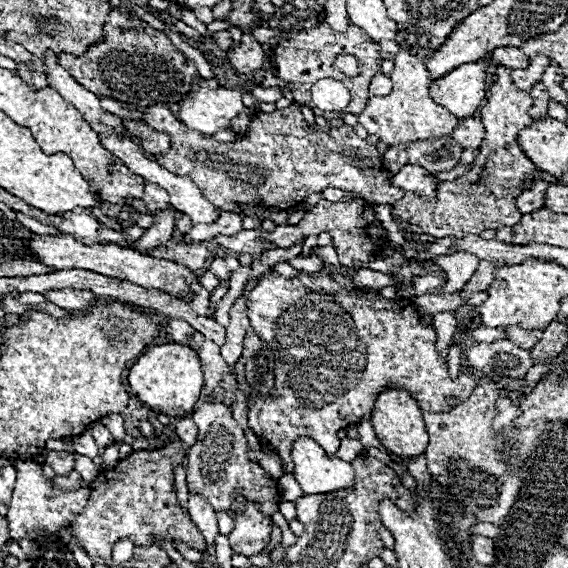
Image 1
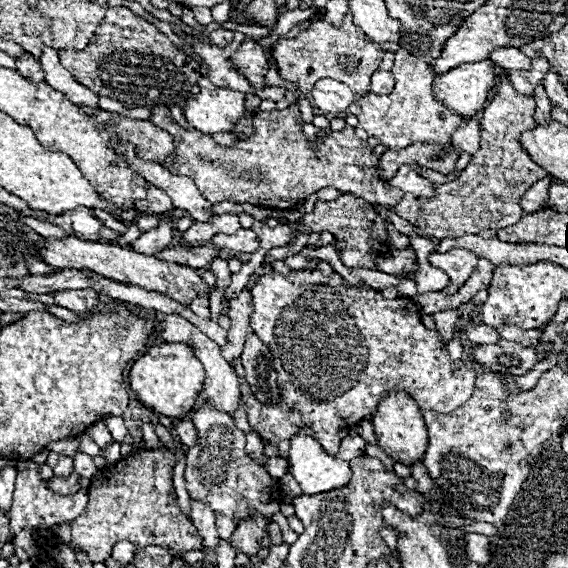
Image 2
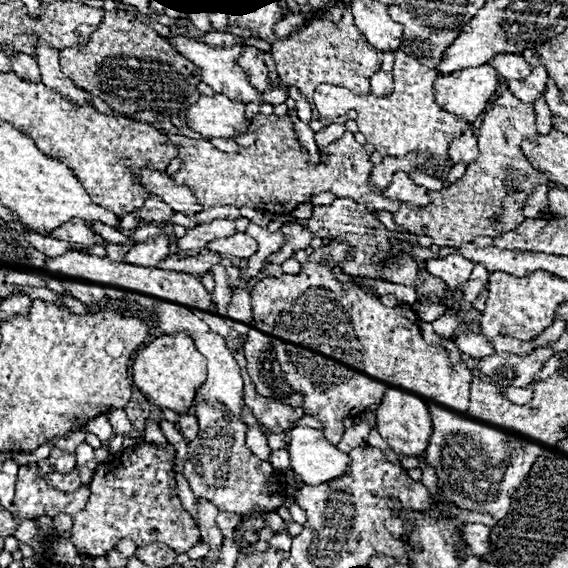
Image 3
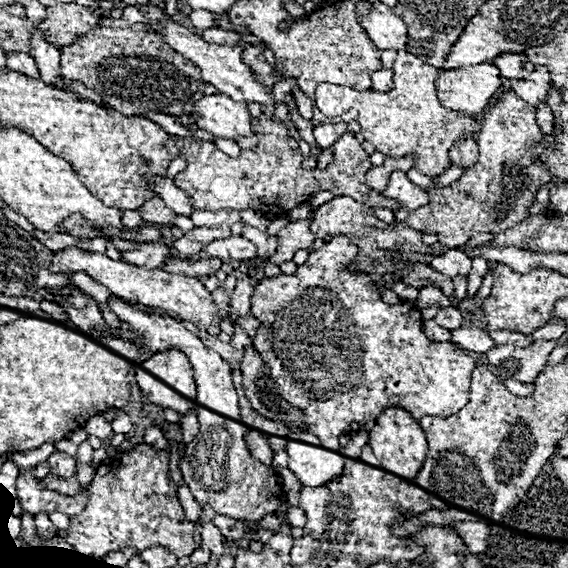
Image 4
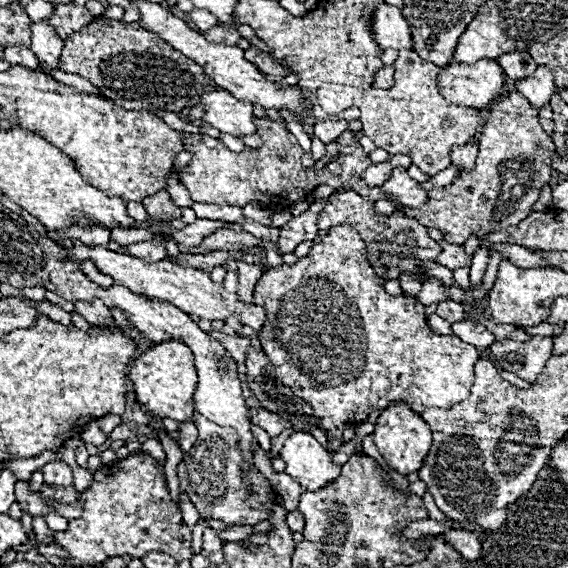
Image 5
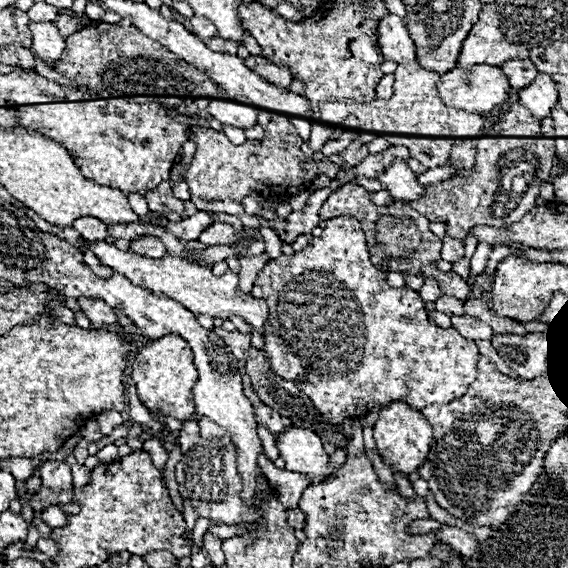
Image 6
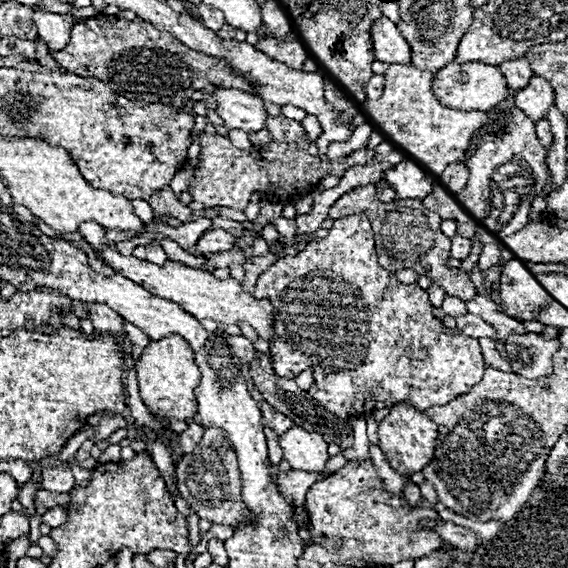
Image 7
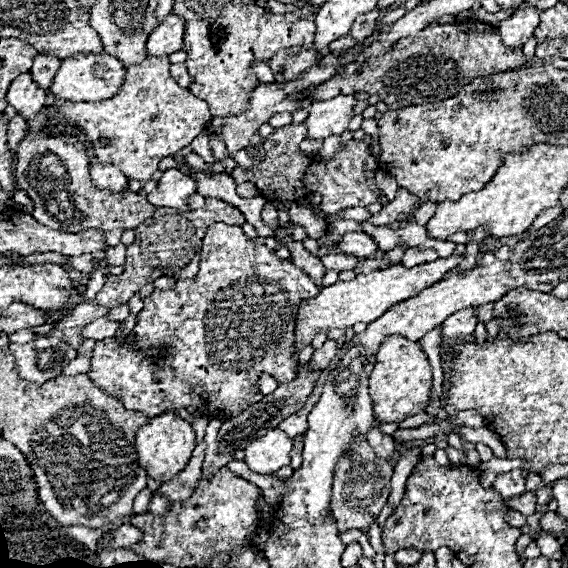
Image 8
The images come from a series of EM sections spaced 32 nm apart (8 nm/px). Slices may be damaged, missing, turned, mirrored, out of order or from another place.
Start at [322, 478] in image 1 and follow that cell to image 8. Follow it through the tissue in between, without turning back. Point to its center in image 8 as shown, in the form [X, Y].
[267, 455]

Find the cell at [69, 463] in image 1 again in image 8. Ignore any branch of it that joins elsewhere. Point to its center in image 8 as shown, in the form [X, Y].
[507, 485]

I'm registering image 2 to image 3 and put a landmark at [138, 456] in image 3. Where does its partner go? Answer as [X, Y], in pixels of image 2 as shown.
[136, 463]

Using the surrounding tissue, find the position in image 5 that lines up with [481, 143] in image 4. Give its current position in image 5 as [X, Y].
[482, 140]

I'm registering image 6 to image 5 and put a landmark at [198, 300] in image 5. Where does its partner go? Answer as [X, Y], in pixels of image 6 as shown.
[198, 295]

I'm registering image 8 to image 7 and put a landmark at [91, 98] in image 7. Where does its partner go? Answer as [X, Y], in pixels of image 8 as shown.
[480, 102]

